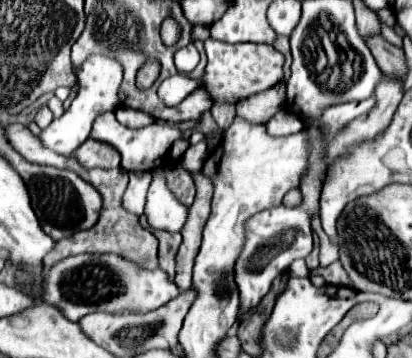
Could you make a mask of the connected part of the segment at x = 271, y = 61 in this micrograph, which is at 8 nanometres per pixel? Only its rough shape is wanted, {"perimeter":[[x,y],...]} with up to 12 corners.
{"perimeter":[[205,40],[207,68],[191,90],[163,80],[159,98],[177,106],[203,88],[213,102],[241,102],[284,78],[269,44]]}

